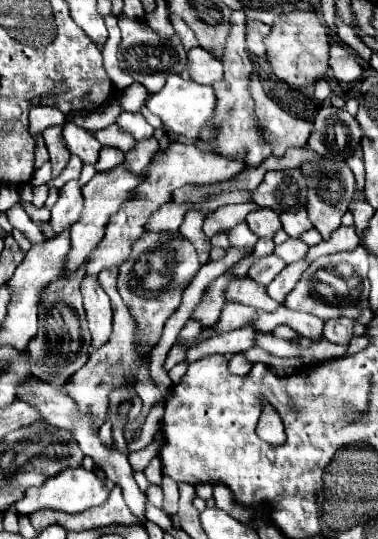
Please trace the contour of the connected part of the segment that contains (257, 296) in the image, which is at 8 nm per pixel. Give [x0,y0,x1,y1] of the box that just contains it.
[224,277,276,311]

